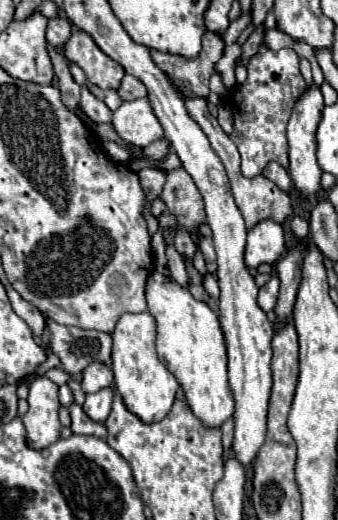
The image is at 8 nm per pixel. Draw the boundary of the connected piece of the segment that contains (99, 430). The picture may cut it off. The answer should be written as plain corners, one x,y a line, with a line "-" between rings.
73,403
69,407
69,413
71,413
71,429
73,433
77,435
93,435
93,437
99,437
99,439
105,439
107,437
107,429
103,423
95,423
93,419
87,419
87,415
83,413
83,409

